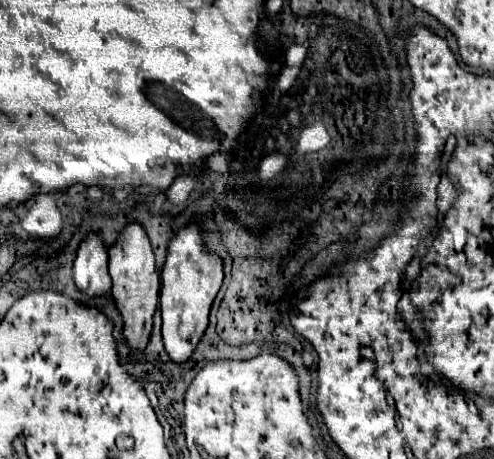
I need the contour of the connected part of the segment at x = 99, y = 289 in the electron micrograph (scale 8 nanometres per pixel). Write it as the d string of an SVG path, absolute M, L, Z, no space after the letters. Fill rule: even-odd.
M90 234L78 248L74 260L74 284L90 298L110 294L108 250L98 234Z

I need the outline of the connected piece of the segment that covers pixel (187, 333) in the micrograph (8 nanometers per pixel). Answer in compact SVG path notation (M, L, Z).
M198 226L182 228L168 244L168 258L162 270L160 292L164 348L172 362L184 364L186 360L190 360L200 338L204 336L204 330L208 328L210 306L222 286L222 280L224 280L222 260L204 250L200 228Z

